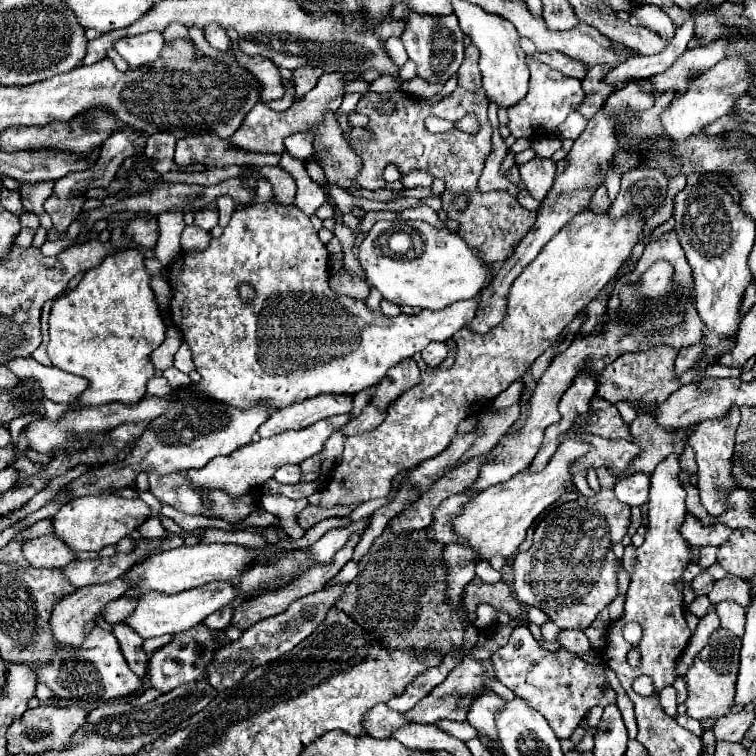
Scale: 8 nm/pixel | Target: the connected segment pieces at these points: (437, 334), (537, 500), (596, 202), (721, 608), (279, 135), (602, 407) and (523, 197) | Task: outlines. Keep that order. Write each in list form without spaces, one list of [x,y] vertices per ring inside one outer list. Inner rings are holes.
[[[269,200],[265,204],[249,204],[243,210],[235,210],[231,216],[231,222],[225,226],[223,234],[219,238],[211,238],[211,244],[205,250],[199,250],[199,252],[189,250],[189,252],[181,252],[177,256],[177,260],[169,268],[169,284],[173,290],[173,298],[171,298],[173,322],[181,330],[183,340],[187,342],[187,346],[193,352],[193,362],[195,362],[197,372],[203,376],[203,380],[195,388],[201,390],[203,394],[207,394],[211,400],[227,402],[229,406],[239,406],[239,408],[253,406],[255,402],[267,402],[269,406],[285,408],[285,406],[303,402],[317,394],[357,394],[365,388],[371,388],[371,386],[379,384],[379,380],[387,374],[387,370],[393,368],[403,358],[411,358],[415,352],[421,352],[431,342],[445,342],[445,340],[453,338],[453,334],[457,330],[461,330],[463,326],[467,326],[467,322],[471,322],[471,318],[475,316],[477,304],[479,304],[479,298],[473,298],[471,302],[455,302],[437,312],[421,310],[417,314],[399,314],[395,318],[387,318],[381,312],[369,310],[365,300],[357,300],[357,298],[341,296],[341,294],[333,292],[329,288],[329,252],[327,252],[325,244],[319,240],[317,232],[313,230],[309,216],[305,216],[295,204],[279,204],[277,200]],[[241,282],[247,282],[249,286],[253,286],[255,298],[251,302],[241,300],[239,290],[237,290],[241,286]]]
[[[567,440],[559,446],[557,454],[551,456],[549,464],[541,472],[537,474],[529,474],[527,470],[519,472],[511,480],[503,484],[495,484],[473,496],[469,502],[465,502],[461,510],[455,514],[451,526],[455,534],[459,534],[473,550],[473,562],[489,560],[493,554],[501,554],[503,558],[509,558],[525,540],[525,532],[533,524],[533,520],[545,508],[549,508],[561,494],[567,492],[563,482],[571,482],[569,466],[575,458],[583,456],[585,450],[587,450],[585,442]]]
[[[601,184],[591,198],[591,208],[595,212],[603,212],[603,210],[609,210],[609,206],[611,206],[611,200],[607,196],[607,188],[605,188],[605,184]]]
[[[723,600],[715,604],[715,610],[719,614],[721,626],[741,638],[745,632],[745,608],[733,600]]]
[[[337,72],[335,74],[323,74],[319,78],[317,86],[301,102],[295,102],[287,112],[273,112],[263,102],[259,102],[259,106],[255,106],[255,110],[251,110],[251,114],[247,114],[241,128],[227,142],[237,150],[283,154],[285,152],[283,140],[287,136],[291,136],[295,132],[305,132],[309,126],[317,126],[325,114],[337,112],[337,108],[341,106],[341,100],[343,100],[341,76]]]
[[[593,398],[591,400],[591,406],[589,406],[589,412],[585,416],[579,416],[573,424],[573,432],[581,434],[581,432],[591,432],[591,434],[597,434],[597,436],[603,436],[603,438],[609,438],[609,440],[617,440],[617,438],[625,438],[625,440],[631,440],[631,434],[629,434],[629,426],[623,422],[619,410],[615,408],[615,404],[603,400],[603,398]],[[587,414],[597,414],[597,422],[589,424],[587,422]]]
[[[526,189],[520,190],[516,198],[529,211],[536,211],[540,208],[541,202],[535,200]]]

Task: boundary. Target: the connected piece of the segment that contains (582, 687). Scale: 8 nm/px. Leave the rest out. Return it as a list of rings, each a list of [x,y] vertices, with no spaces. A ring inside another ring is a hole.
[[[523,624],[513,630],[509,642],[503,648],[493,652],[491,662],[495,666],[495,676],[499,682],[513,690],[515,696],[525,698],[529,706],[537,708],[537,712],[549,722],[557,738],[569,738],[593,706],[605,708],[609,704],[615,704],[617,694],[605,680],[603,664],[589,664],[575,656],[591,650],[583,630],[561,630],[557,634],[557,642],[565,650],[559,648],[555,652],[547,652],[539,648],[527,624]],[[567,650],[571,650],[573,654]]]

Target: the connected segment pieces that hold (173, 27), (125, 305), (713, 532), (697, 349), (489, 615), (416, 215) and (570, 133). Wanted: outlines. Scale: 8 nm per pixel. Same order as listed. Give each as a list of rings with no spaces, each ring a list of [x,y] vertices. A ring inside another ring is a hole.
[[[174,22],[166,28],[163,36],[166,42],[172,42],[174,38],[184,38],[192,42],[192,40],[189,38],[189,35],[187,34],[187,30],[188,29],[185,26]]]
[[[135,248],[123,250],[105,258],[101,266],[91,268],[79,286],[71,290],[65,298],[59,298],[51,306],[49,316],[49,346],[47,354],[55,368],[63,372],[71,372],[89,380],[87,390],[79,396],[81,406],[103,406],[111,402],[121,404],[137,404],[145,396],[145,384],[153,378],[153,364],[151,354],[157,350],[165,340],[165,326],[159,318],[159,310],[153,298],[153,290],[149,286],[149,272],[143,266],[143,254]]]
[[[685,514],[685,522],[681,526],[681,536],[691,544],[691,546],[721,546],[723,542],[727,542],[731,534],[731,528],[727,528],[721,522],[715,524],[701,524],[699,518],[695,518],[693,514]]]
[[[697,343],[679,350],[677,358],[675,358],[675,374],[681,376],[683,372],[693,368],[699,359],[700,353],[703,350],[703,343]]]
[[[481,604],[481,606],[477,608],[477,618],[475,618],[473,626],[475,626],[477,630],[483,630],[483,628],[493,626],[493,624],[497,624],[497,610],[493,610],[493,608],[487,606],[487,604]]]
[[[425,204],[413,206],[413,208],[405,208],[401,212],[401,218],[409,218],[409,220],[425,220],[431,222],[431,226],[443,226],[443,222],[437,218],[437,212]]]
[[[571,112],[571,114],[567,116],[567,120],[559,126],[557,136],[561,140],[575,140],[585,126],[587,126],[587,120],[585,120],[579,112]]]

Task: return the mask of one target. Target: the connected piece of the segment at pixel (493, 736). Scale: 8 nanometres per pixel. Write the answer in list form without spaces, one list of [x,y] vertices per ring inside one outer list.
[[[489,688],[473,700],[473,706],[469,708],[467,720],[473,728],[477,728],[479,736],[489,738],[489,740],[497,740],[495,712],[499,710],[501,704],[503,704],[503,700],[495,692],[491,692]]]

